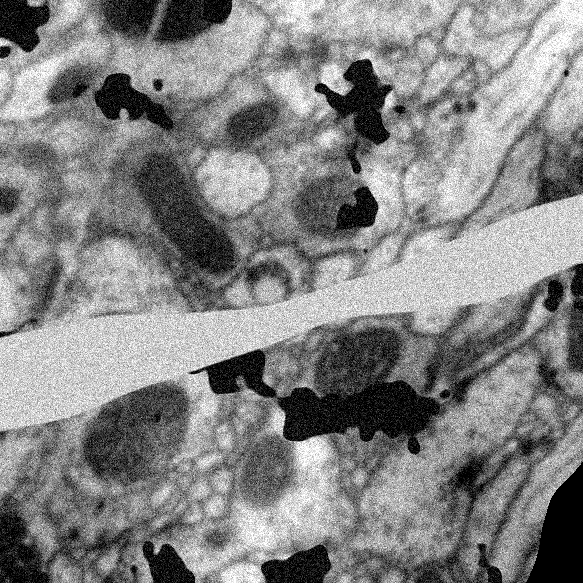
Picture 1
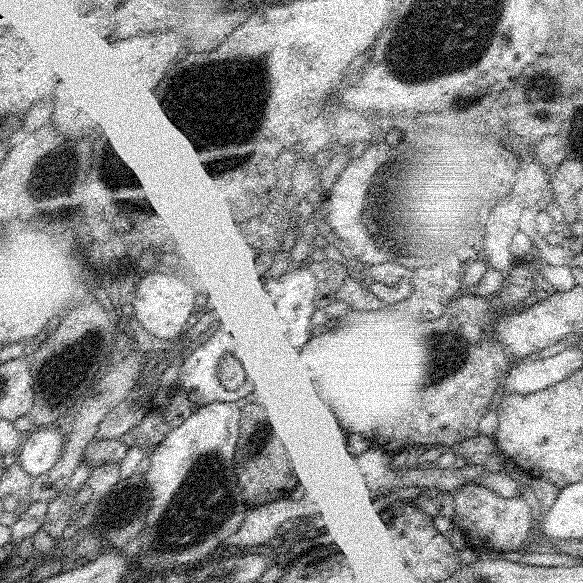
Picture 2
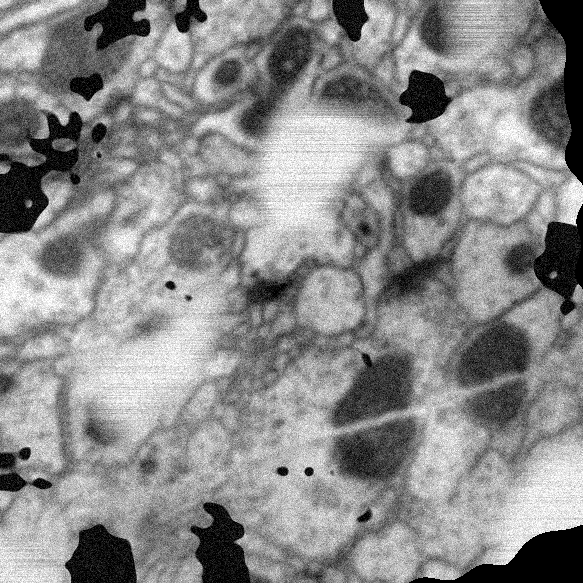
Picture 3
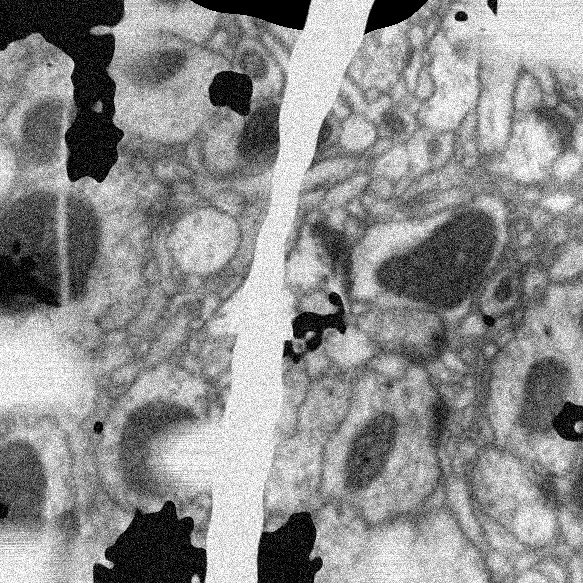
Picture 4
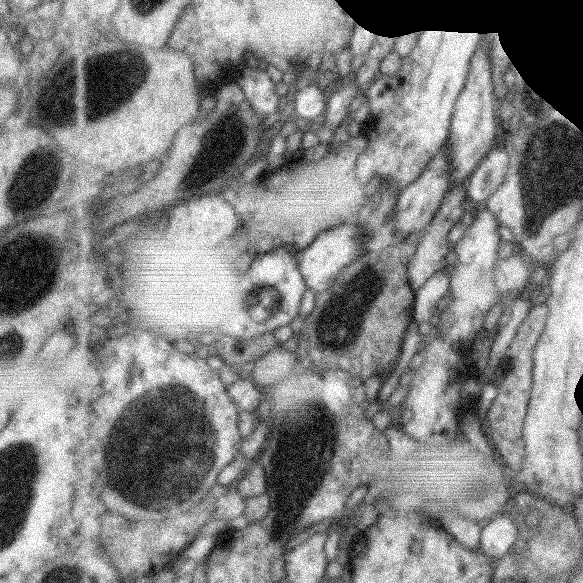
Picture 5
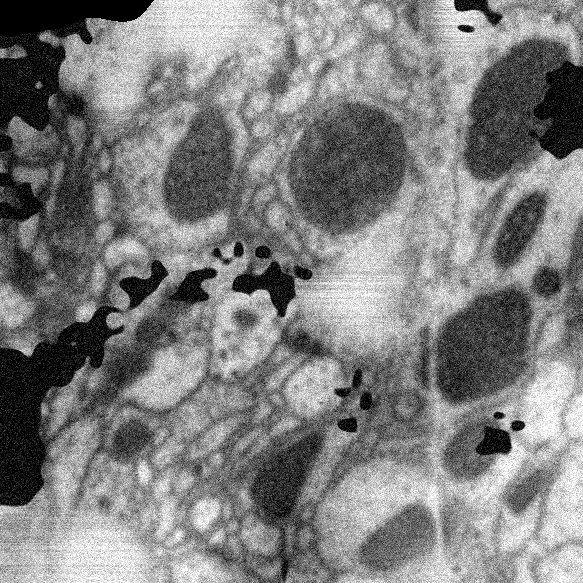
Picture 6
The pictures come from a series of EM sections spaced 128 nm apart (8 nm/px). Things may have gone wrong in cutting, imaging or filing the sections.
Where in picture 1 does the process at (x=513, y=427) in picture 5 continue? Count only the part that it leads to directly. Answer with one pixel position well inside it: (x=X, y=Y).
(x=488, y=514)

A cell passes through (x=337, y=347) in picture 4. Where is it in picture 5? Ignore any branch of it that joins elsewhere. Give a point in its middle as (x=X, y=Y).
(x=268, y=371)

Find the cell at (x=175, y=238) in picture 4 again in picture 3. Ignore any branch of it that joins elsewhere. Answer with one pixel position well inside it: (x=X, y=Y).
(x=329, y=300)

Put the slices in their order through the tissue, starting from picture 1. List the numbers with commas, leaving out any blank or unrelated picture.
1, 5, 6, 2, 4, 3

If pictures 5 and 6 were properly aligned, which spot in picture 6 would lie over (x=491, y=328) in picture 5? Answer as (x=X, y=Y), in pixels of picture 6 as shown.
(x=23, y=291)

